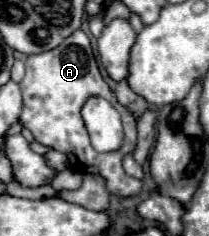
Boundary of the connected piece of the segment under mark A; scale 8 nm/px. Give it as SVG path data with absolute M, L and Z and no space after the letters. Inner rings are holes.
M75 31L59 47L39 53L39 55L29 55L29 59L25 61L25 67L27 67L25 77L19 83L21 91L23 91L23 113L19 119L21 125L27 127L33 133L35 141L39 141L41 145L65 153L69 157L71 167L77 169L79 173L97 173L97 175L105 177L107 189L113 195L119 195L119 197L137 195L141 191L141 181L125 175L125 171L121 167L123 155L131 153L135 147L135 139L137 139L135 119L123 105L117 103L113 91L103 81L103 77L97 69L95 57L91 53L89 37L83 31ZM89 95L99 95L99 97L107 99L121 115L125 139L123 139L123 145L117 149L117 153L97 153L89 145L89 135L83 127L83 119L79 113L83 101Z

